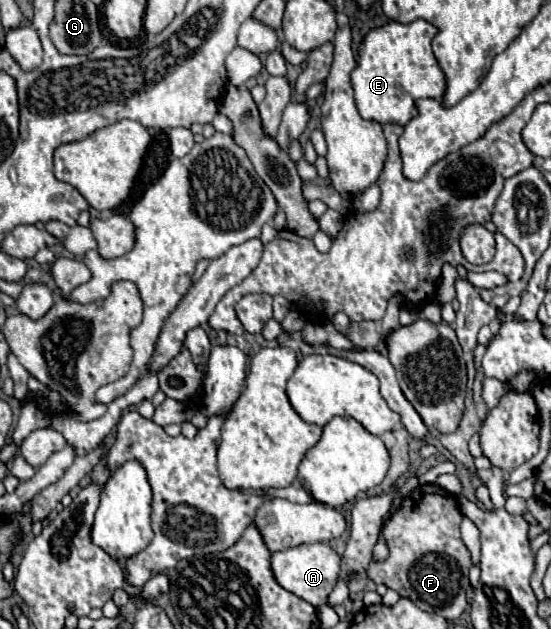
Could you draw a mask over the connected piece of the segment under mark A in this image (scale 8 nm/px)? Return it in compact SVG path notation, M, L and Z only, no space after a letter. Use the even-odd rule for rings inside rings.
M312 543L312 545L296 545L284 551L276 551L270 557L270 569L274 573L274 579L278 585L282 585L286 591L298 595L300 599L312 603L314 607L322 607L334 589L334 583L338 581L340 573L340 557L338 553L326 545L326 543Z

